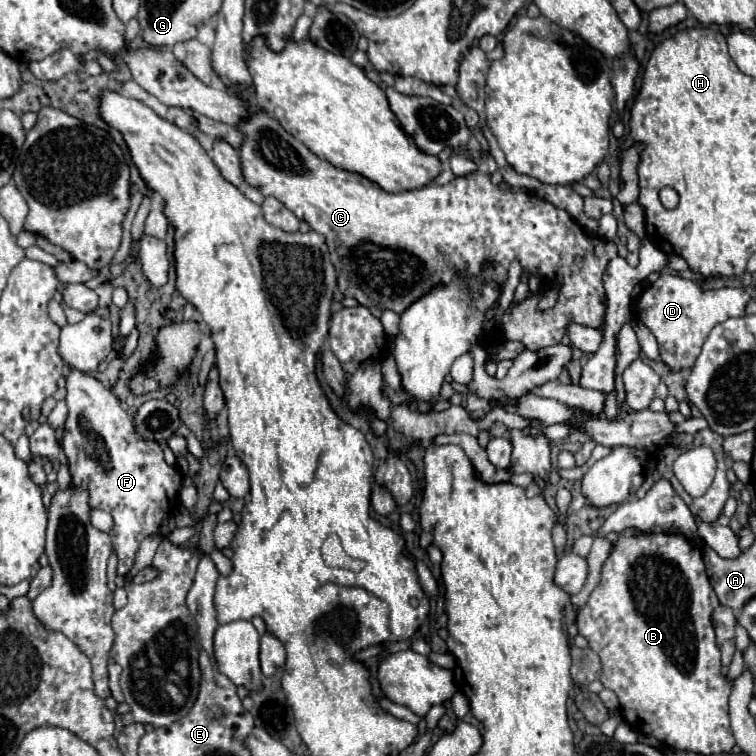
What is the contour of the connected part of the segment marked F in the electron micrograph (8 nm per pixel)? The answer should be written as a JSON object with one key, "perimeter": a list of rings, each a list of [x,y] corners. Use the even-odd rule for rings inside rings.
{"perimeter":[[[70,370],[66,380],[68,418],[62,450],[70,466],[72,486],[88,492],[88,504],[92,508],[112,514],[114,526],[110,538],[118,556],[116,574],[126,576],[140,542],[150,534],[158,534],[162,520],[170,512],[176,514],[182,472],[166,464],[160,444],[142,442],[136,436],[132,418],[110,388],[104,388],[102,382],[78,370]]]}

